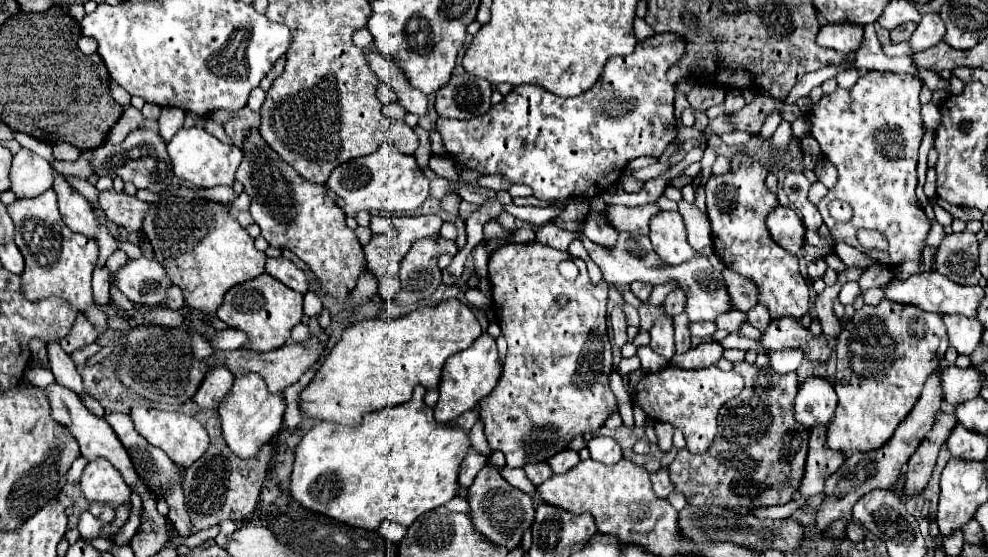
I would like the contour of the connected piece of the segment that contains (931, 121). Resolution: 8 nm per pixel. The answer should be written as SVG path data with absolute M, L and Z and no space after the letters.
M927 103L927 105L923 105L923 111L921 113L923 113L925 127L935 131L939 127L939 123L941 123L941 111L939 111L939 107L933 105L933 103Z

